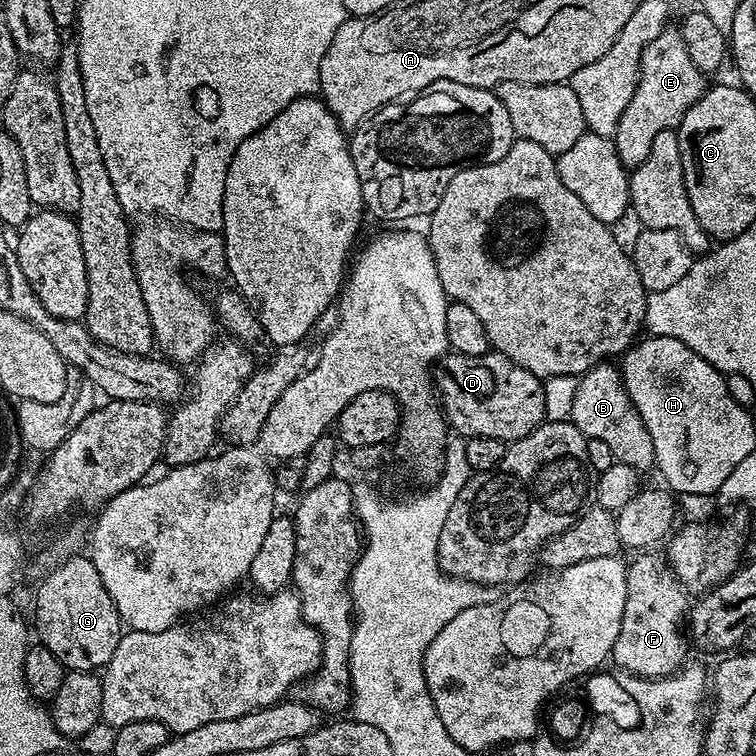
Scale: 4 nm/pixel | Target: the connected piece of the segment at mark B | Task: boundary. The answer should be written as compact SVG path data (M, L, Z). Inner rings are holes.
M615 363L595 364L579 377L570 422L584 436L606 442L617 462L637 470L651 469L656 463L656 455L654 442L650 442L650 430L646 430L638 410L632 405L621 369L612 364Z

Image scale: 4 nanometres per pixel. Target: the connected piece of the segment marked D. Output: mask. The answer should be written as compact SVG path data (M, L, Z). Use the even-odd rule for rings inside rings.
M489 350L484 356L462 356L452 352L443 359L441 366L443 369L436 374L437 395L441 398L445 419L455 433L465 438L485 436L511 442L526 438L526 434L545 423L546 400L541 377L530 374L530 370L522 370L522 366L510 362L510 358L495 350Z

